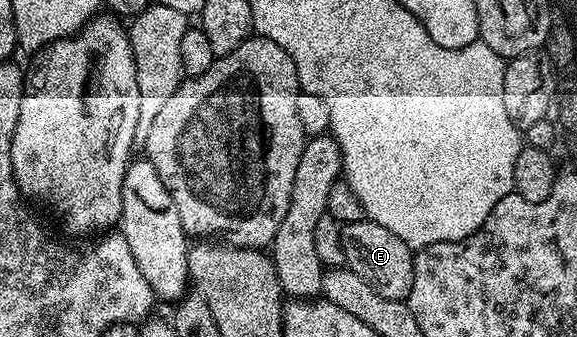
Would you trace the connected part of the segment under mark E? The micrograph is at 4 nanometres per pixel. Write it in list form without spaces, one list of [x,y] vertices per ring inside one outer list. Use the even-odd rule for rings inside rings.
[[[366,218],[343,225],[341,246],[345,246],[345,265],[357,278],[365,278],[381,298],[406,301],[413,286],[413,266],[415,252],[397,234],[377,226],[377,222]]]

